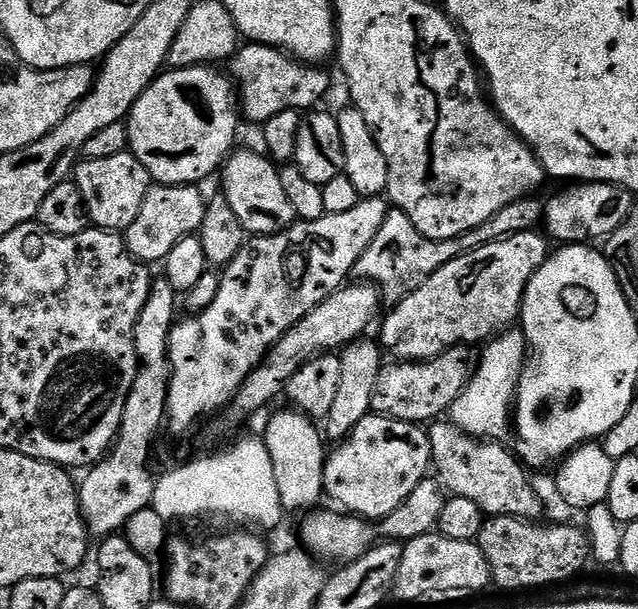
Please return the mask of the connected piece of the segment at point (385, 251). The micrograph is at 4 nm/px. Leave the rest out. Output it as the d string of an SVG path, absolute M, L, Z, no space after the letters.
M534 195L522 197L516 203L492 215L488 223L456 239L444 239L443 241L428 239L428 235L420 235L412 219L408 219L404 211L391 208L386 214L376 239L372 239L364 255L360 255L360 259L354 265L353 276L359 282L369 283L377 289L381 300L385 304L387 301L387 306L393 307L412 291L421 287L432 274L440 271L440 267L444 267L452 259L459 257L461 253L469 253L471 249L479 249L481 245L487 245L489 241L499 241L501 237L510 237L514 233L528 233L537 230L544 219L544 205L541 200L538 202L538 199Z

